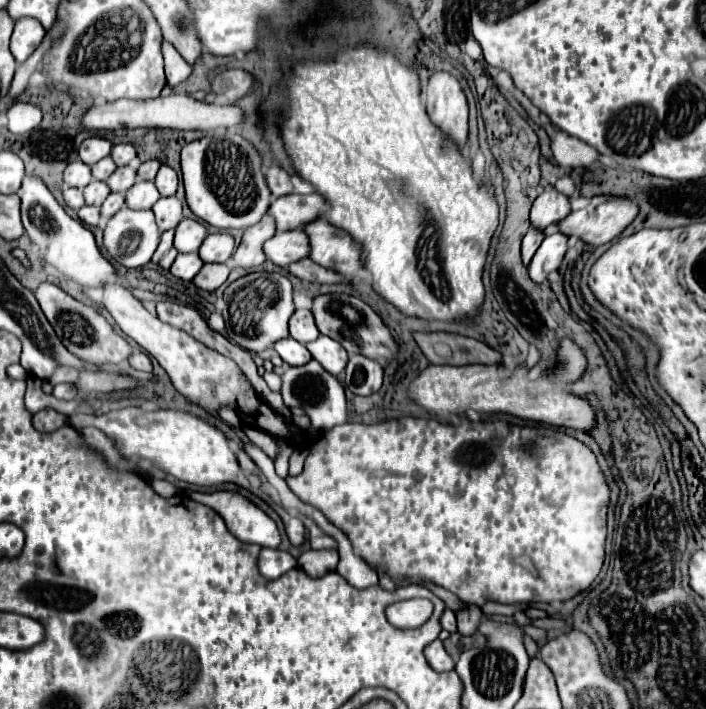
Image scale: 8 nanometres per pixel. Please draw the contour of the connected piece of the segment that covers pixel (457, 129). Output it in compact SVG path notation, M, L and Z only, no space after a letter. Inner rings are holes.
M438 70L430 76L426 92L430 120L458 142L458 148L464 148L468 136L468 100L458 78L446 70Z

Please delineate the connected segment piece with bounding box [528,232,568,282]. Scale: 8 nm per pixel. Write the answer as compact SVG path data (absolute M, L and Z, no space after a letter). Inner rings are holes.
M554 232L554 234L548 234L544 238L544 242L540 244L540 248L536 250L528 270L530 270L530 278L534 282L544 282L546 280L546 274L552 272L552 270L558 270L568 246L568 236L560 234L560 232Z

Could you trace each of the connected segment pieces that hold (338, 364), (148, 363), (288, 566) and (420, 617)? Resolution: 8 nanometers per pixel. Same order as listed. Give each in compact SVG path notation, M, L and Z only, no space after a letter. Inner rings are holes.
M318 336L314 342L308 342L306 348L312 354L312 358L318 360L324 366L324 370L328 370L334 376L338 376L346 368L348 354L336 340L328 336Z
M132 352L128 358L128 364L134 370L142 370L142 372L152 372L152 360L148 358L148 354L144 352Z
M262 548L258 554L258 570L264 578L276 580L284 572L292 570L296 566L296 558L284 550L272 550L272 548Z
M404 600L388 606L386 616L398 628L418 628L432 614L430 600Z

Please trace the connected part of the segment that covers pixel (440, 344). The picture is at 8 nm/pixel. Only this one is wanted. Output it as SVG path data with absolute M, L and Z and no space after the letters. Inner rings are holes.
M414 334L422 354L430 364L468 366L468 364L502 364L500 352L490 346L456 334ZM450 358L450 362L448 362Z

